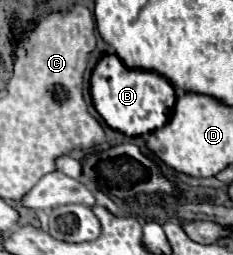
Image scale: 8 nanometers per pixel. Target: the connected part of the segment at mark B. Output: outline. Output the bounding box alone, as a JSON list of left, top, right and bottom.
[89,54,175,136]

